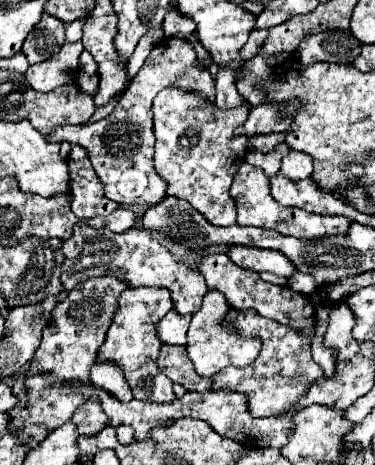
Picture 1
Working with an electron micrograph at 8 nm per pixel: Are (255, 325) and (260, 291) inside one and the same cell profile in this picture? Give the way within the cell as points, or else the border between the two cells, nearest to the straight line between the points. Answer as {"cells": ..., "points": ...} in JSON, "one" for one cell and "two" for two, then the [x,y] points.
{"cells":"two","points":[[231,310],[256,312],[262,317],[273,319],[278,323],[291,327],[302,335],[308,336],[313,334]]}

